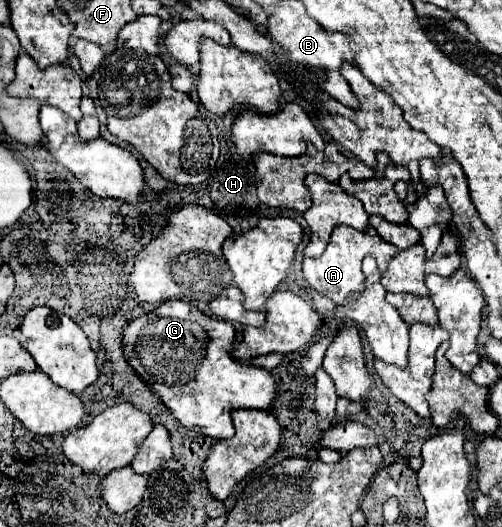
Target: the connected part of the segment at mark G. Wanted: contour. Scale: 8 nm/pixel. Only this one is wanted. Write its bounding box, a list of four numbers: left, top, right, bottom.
[122,300,278,440]

